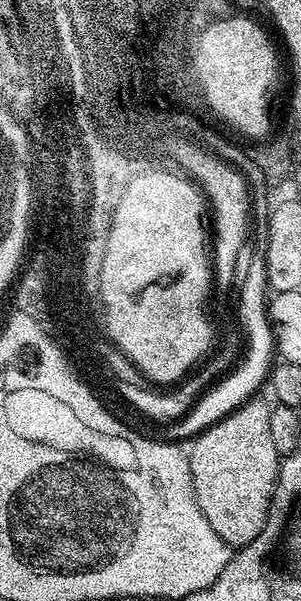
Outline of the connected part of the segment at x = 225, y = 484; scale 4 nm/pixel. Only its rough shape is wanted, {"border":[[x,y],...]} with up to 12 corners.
{"border":[[253,398],[191,441],[198,506],[239,550],[266,526],[282,459]]}

